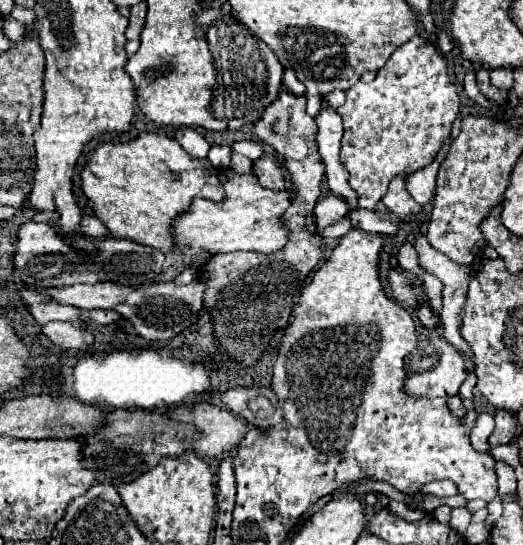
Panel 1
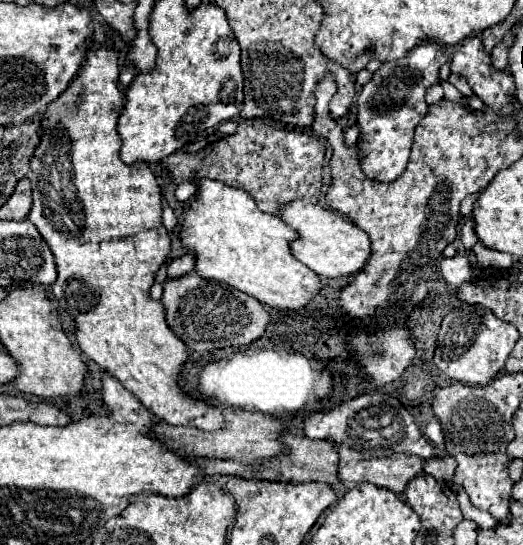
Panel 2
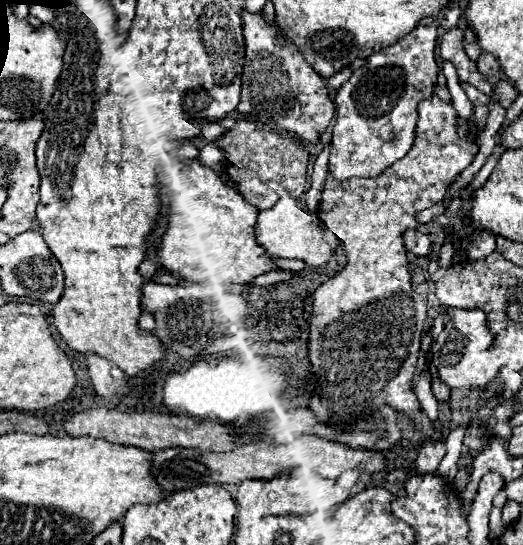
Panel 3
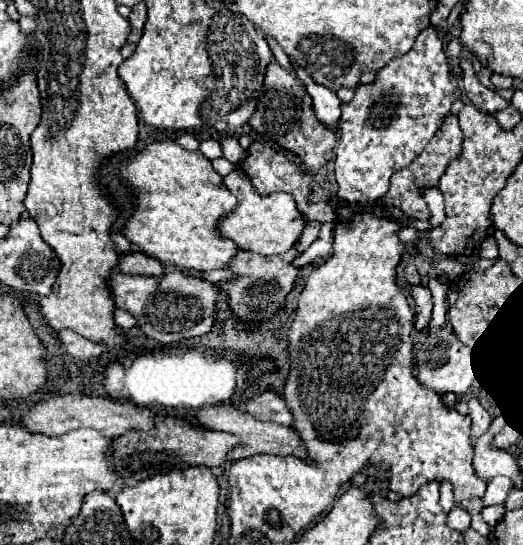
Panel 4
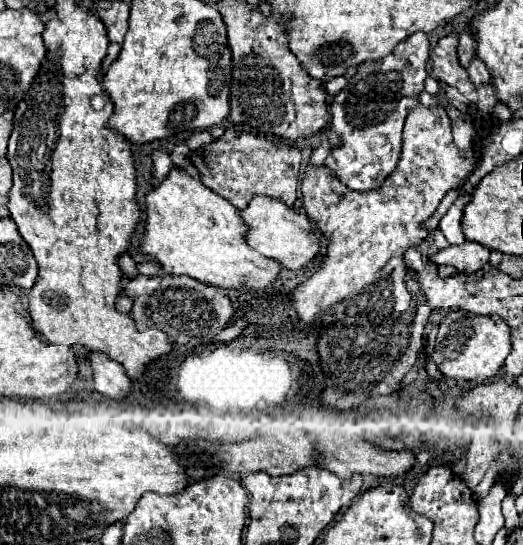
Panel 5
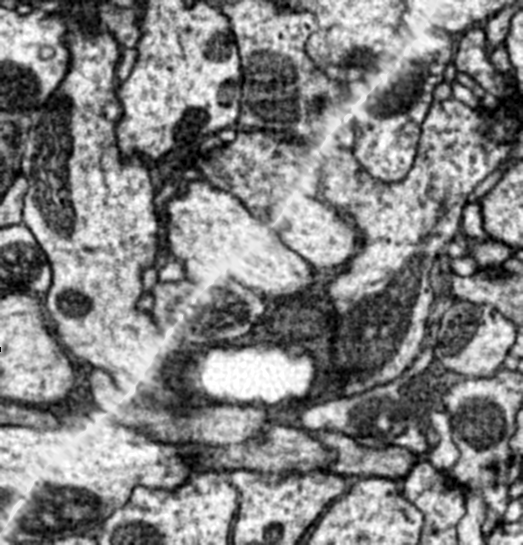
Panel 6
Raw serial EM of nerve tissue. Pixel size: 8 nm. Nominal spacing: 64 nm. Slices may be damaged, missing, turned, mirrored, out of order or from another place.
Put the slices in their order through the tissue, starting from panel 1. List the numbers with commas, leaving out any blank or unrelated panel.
1, 4, 3, 5, 6, 2

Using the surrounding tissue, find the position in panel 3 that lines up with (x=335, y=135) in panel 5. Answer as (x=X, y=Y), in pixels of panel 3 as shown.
(x=343, y=124)

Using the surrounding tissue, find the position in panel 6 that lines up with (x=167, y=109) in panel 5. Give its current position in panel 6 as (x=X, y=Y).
(x=181, y=114)

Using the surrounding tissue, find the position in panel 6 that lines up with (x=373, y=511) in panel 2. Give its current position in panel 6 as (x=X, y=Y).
(x=377, y=506)

